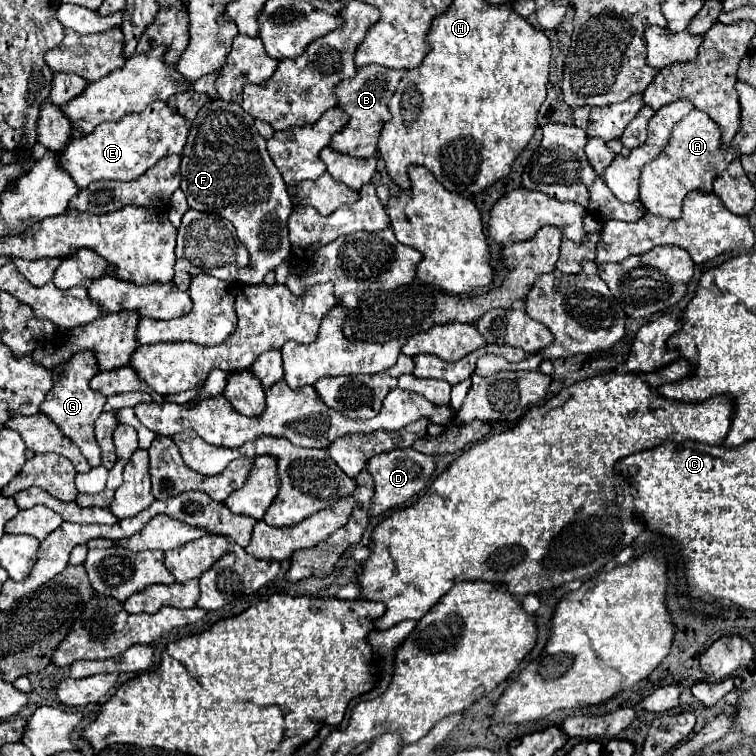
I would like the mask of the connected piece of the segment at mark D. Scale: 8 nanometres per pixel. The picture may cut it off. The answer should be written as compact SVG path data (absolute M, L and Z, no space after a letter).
M403 448L403 450L391 450L385 454L373 456L367 462L367 468L375 480L375 496L373 496L373 504L369 508L369 514L381 516L393 508L399 508L411 496L415 496L419 490L425 488L427 480L431 478L431 474L435 470L435 460L433 460L433 456L425 456L425 454L415 452L411 448Z

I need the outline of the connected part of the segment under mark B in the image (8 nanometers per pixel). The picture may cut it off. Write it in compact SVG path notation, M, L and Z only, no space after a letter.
M363 66L359 68L355 78L343 80L335 86L335 94L339 98L339 108L345 110L351 120L349 124L333 136L331 148L349 154L349 156L361 156L361 158L369 158L375 156L377 152L377 138L383 130L383 126L389 122L391 114L387 108L387 102L391 100L391 96L395 94L397 84L401 82L401 78L405 76L407 70L391 70L391 68L383 68L383 66Z

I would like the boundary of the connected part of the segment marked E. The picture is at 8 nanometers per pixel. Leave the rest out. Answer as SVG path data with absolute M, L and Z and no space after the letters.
M153 102L141 114L123 116L119 122L107 122L87 136L77 136L61 154L61 166L73 180L87 188L95 180L133 180L145 174L163 156L181 154L187 140L187 120L175 114L167 102Z

